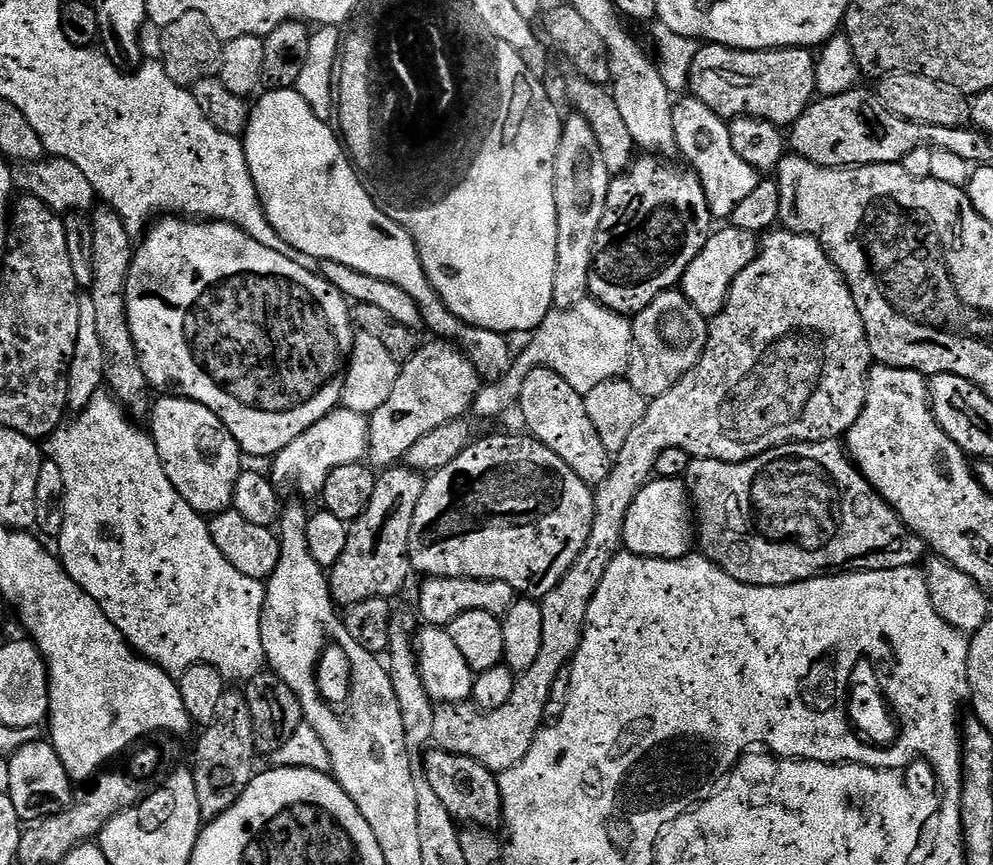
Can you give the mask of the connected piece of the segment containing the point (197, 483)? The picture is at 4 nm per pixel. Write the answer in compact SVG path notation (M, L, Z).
M159 397L152 406L150 434L174 488L203 516L227 511L235 501L237 478L244 460L233 436L208 408L180 397Z

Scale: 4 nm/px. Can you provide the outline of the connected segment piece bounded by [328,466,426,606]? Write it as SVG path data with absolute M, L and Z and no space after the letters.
M388 466L377 475L370 506L366 506L363 514L351 521L346 538L346 550L342 550L338 562L330 569L328 588L337 605L351 606L358 602L366 602L375 596L393 598L392 596L403 590L404 583L412 572L412 563L408 561L410 526L414 522L414 510L418 506L418 498L422 498L425 483L425 477L419 471L407 466Z

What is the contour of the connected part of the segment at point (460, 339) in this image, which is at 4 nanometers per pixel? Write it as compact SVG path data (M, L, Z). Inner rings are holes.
M274 88L265 91L265 93L265 96L256 104L255 102L253 103L253 106L249 111L247 130L242 137L242 143L244 146L244 153L247 156L247 164L250 166L251 178L255 184L255 190L257 194L259 194L260 204L263 206L264 213L266 214L267 220L270 222L270 226L274 226L276 236L286 238L286 242L290 242L290 246L294 246L294 250L298 250L302 254L309 254L309 256L314 257L317 262L321 260L338 262L341 263L342 266L351 268L351 270L361 272L364 275L369 275L370 278L381 279L382 282L392 283L408 296L409 301L411 301L413 305L416 303L417 306L420 307L420 312L424 315L424 320L428 323L429 330L433 332L431 334L433 337L449 342L455 342L461 349L470 350L472 364L480 371L480 375L485 381L495 382L499 380L501 376L505 376L514 359L514 352L511 352L511 350L508 349L508 344L504 341L507 339L505 339L501 333L491 332L485 328L474 328L472 325L464 323L463 320L458 319L457 316L442 302L442 298L434 290L430 278L426 278L426 270L422 266L420 255L416 249L416 243L412 240L412 235L410 235L398 222L391 220L385 212L380 211L380 207L372 200L372 195L369 194L367 188L365 188L362 183L361 173L358 174L355 172L357 169L354 167L353 161L350 159L342 143L341 137L338 135L337 129L333 127L329 121L319 120L314 114L314 110L310 110L310 106L306 106L306 98L302 98L302 94L298 94L295 88Z

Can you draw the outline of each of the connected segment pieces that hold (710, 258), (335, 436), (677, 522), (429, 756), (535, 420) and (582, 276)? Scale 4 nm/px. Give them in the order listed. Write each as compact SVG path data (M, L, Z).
M731 226L724 227L721 232L716 230L709 235L706 246L697 254L694 262L690 262L678 285L679 291L706 318L714 317L723 310L734 278L738 278L738 274L742 274L742 270L746 270L746 266L754 262L758 251L757 233Z
M325 411L324 417L310 426L290 446L277 452L271 461L270 480L280 488L297 488L304 496L319 497L326 486L326 478L343 464L361 463L368 455L368 437L362 434L362 418L356 412Z
M654 478L632 500L624 523L622 542L625 549L636 556L679 560L691 553L695 536L694 514L687 485L681 479Z
M435 746L429 747L424 753L424 773L442 801L442 806L450 810L450 814L457 821L469 820L472 826L479 826L481 829L495 829L502 820L504 803L500 797L500 781L497 773L491 772L486 766L474 762L465 756L450 754L446 750Z
M535 368L530 370L530 374L526 374L526 378L522 382L522 390L518 401L518 409L520 408L520 416L524 419L527 431L533 440L542 442L550 450L554 450L554 454L558 454L558 458L562 458L562 462L566 462L570 466L570 470L574 470L574 474L584 476L584 440L597 439L594 430L594 422L590 422L588 417L584 415L584 401L581 393L574 390L574 386L570 386L570 382L566 382L566 378L562 378L558 374L554 374L554 370L549 368Z
M575 114L564 120L562 138L558 142L558 154L554 158L554 202L558 218L558 246L556 247L556 277L552 303L558 308L572 308L578 302L589 299L588 279L594 267L594 253L598 248L598 237L602 229L600 223L604 211L608 209L608 185L610 173L602 159L602 150L598 150L598 138L586 122L586 118Z

